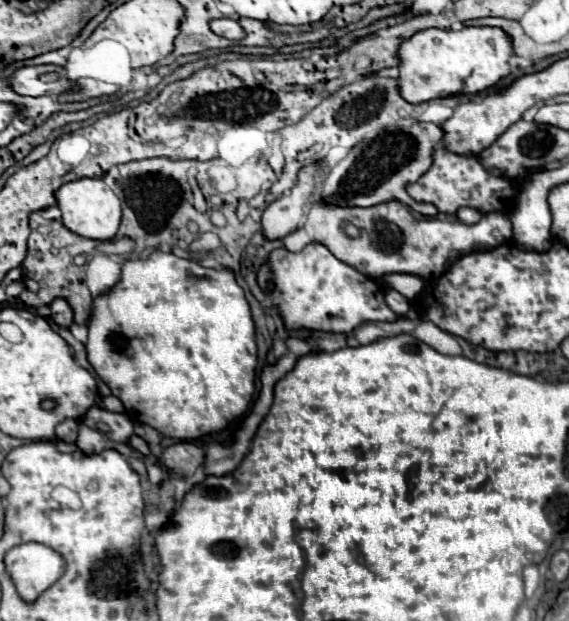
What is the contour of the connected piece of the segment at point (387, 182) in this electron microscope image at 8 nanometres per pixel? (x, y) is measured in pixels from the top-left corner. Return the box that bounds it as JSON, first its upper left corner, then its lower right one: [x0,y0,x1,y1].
[322,123,442,217]

